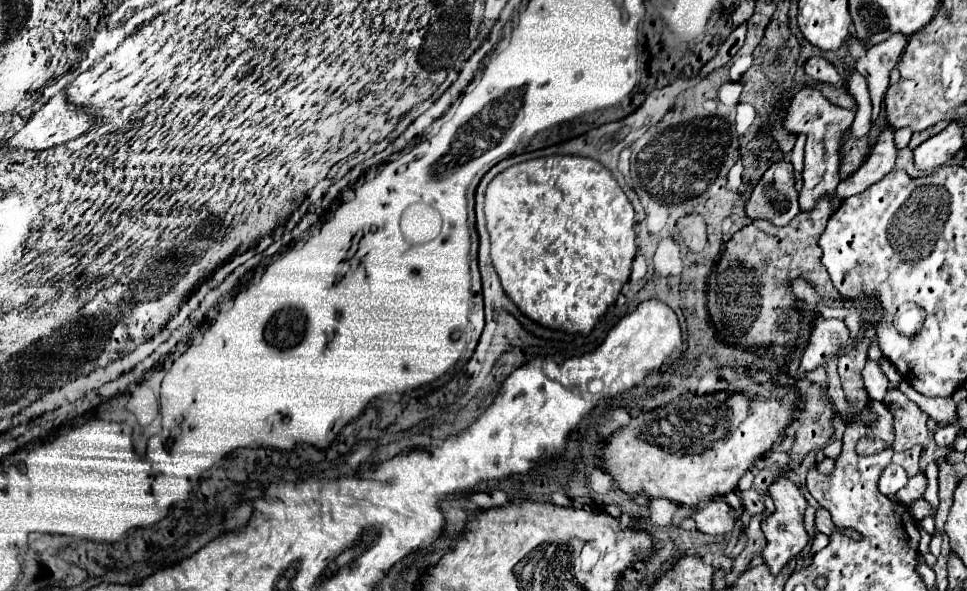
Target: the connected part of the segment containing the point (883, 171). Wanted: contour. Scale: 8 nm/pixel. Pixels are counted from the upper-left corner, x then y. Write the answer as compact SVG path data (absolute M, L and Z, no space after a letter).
M887 124L877 142L873 144L865 164L855 172L855 176L843 180L839 186L837 186L837 196L843 200L851 194L857 194L857 192L863 192L865 188L869 188L873 182L881 180L883 176L887 176L887 172L893 170L893 164L895 164L895 156L897 156L897 150L893 146L893 134L895 130Z

